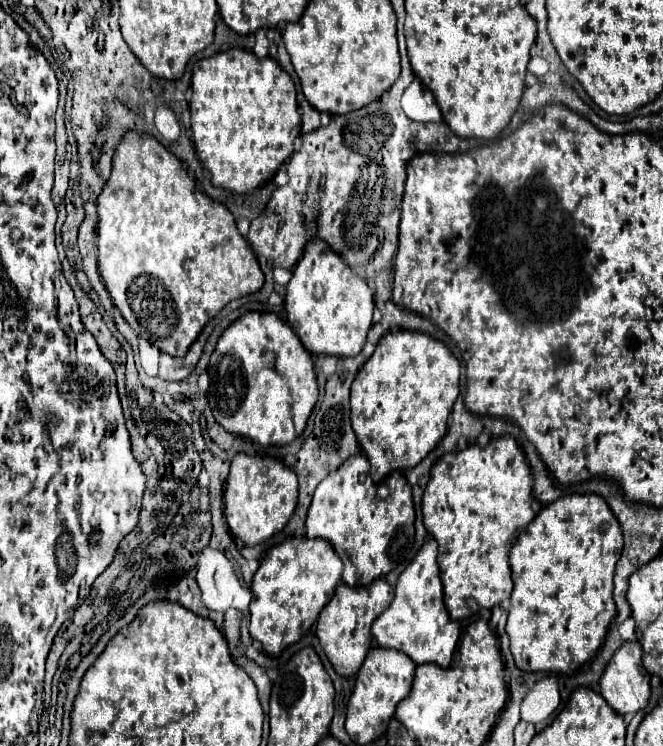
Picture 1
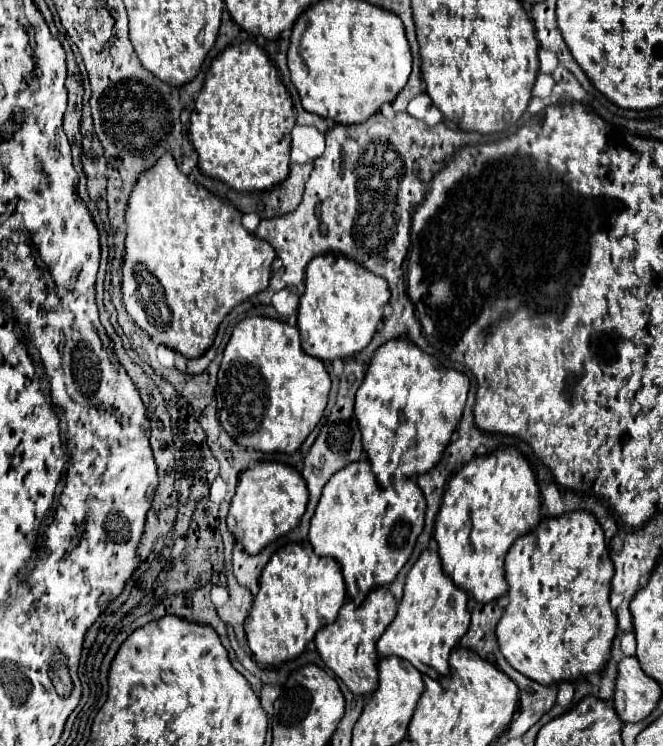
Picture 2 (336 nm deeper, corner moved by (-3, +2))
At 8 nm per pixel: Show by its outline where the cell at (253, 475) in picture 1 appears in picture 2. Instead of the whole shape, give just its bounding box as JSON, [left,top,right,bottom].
[227,461,309,555]

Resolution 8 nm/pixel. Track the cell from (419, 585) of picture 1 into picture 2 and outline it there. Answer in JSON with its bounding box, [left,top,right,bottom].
[377,551,471,679]

